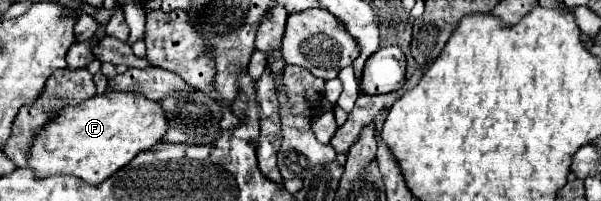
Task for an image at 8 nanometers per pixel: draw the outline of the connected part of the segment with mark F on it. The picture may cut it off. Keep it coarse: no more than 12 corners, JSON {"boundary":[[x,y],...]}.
{"boundary":[[119,91],[63,107],[35,133],[37,179],[99,185],[157,145],[157,101]]}

